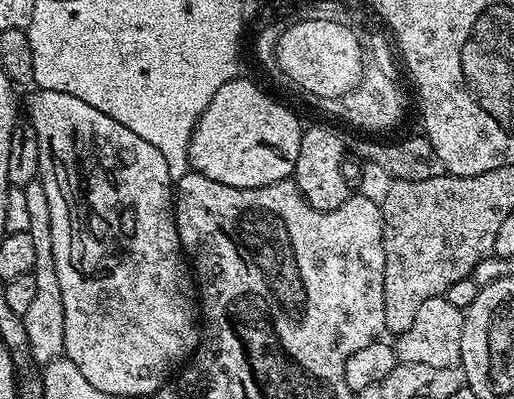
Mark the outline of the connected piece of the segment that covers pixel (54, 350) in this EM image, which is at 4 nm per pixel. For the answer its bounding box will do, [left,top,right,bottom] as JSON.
[22,180,65,367]

